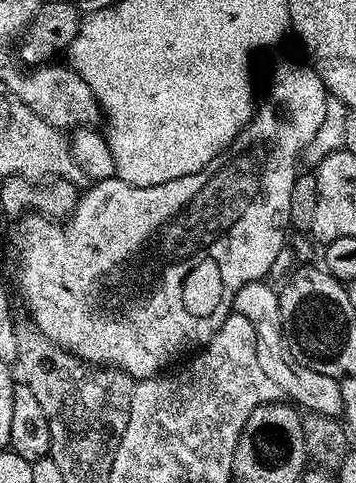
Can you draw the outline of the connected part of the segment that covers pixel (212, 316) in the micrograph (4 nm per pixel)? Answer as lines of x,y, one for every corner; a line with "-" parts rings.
282,62
275,68
274,75
270,78
270,87
263,98
261,95
254,115
250,117
250,123
234,137
227,150
217,154
200,172
180,176
180,180
168,180
168,184
156,184
152,188
130,186
116,176
102,178
95,186
81,191
73,212
65,221
51,220
45,216
28,216
17,223
18,290
22,293
22,302
26,305
27,312
30,313
27,314
29,321
33,322
40,333
85,362
122,370
135,380
153,378
154,375
163,373
165,366
162,365
166,361
174,362
185,350
193,351
195,347
201,348
209,342
211,336
220,328
220,324
224,324
226,317
231,314
236,292
248,282
263,281
269,275
276,256
279,256
287,245
286,230
288,231
290,226
292,188
300,175
297,169
294,170
294,165
297,164
298,158
300,162
307,146
324,123
328,99
326,85
314,71
313,65
302,62

